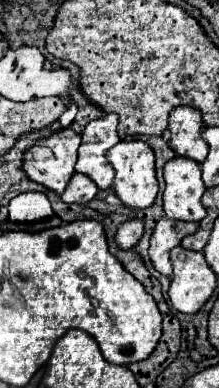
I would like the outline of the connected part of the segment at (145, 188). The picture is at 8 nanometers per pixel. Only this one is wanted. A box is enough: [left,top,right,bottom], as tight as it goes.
[107,140,157,208]

